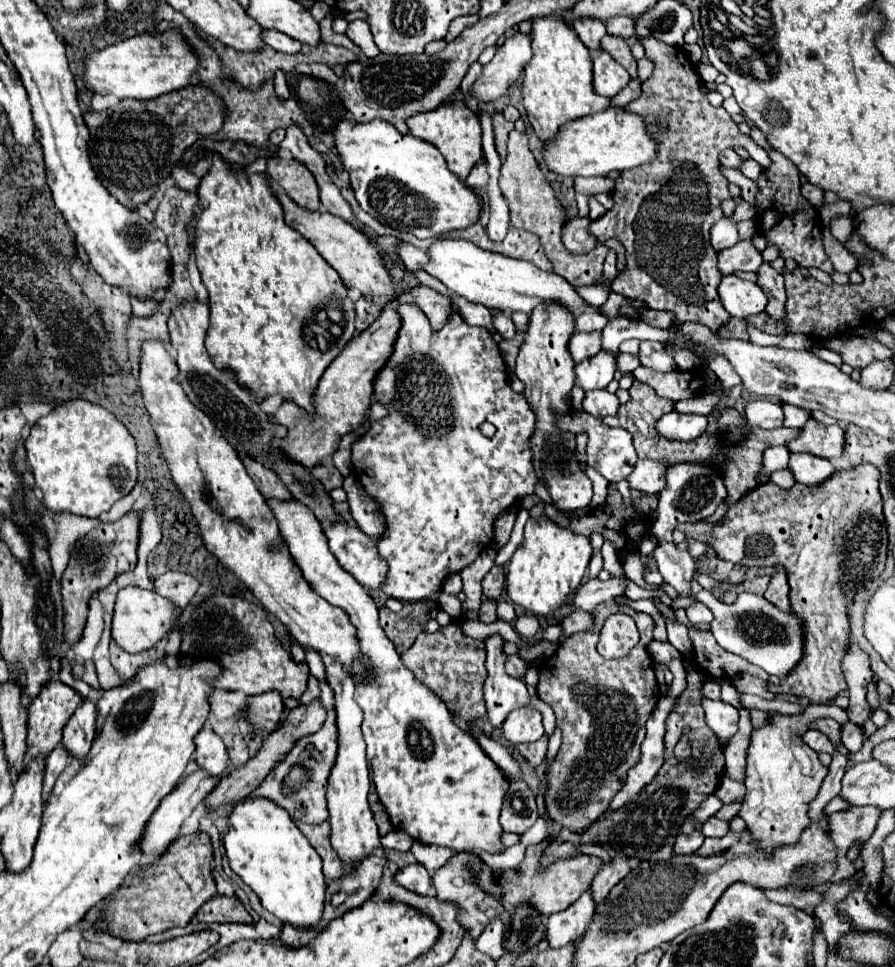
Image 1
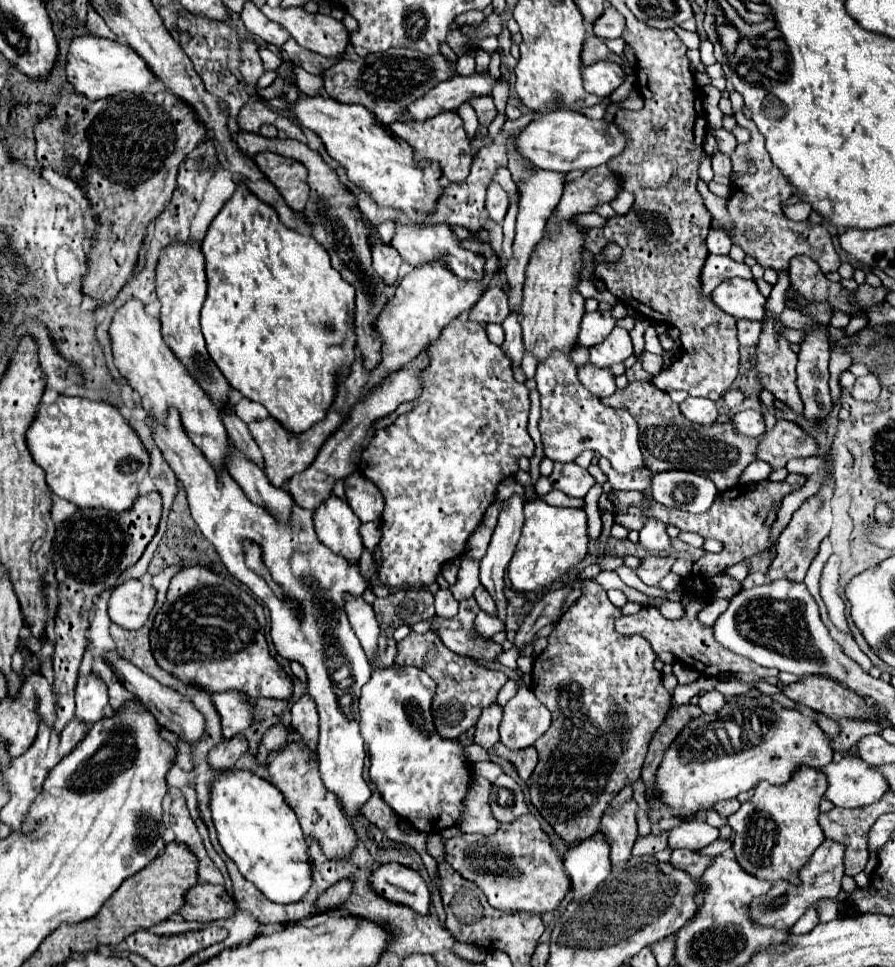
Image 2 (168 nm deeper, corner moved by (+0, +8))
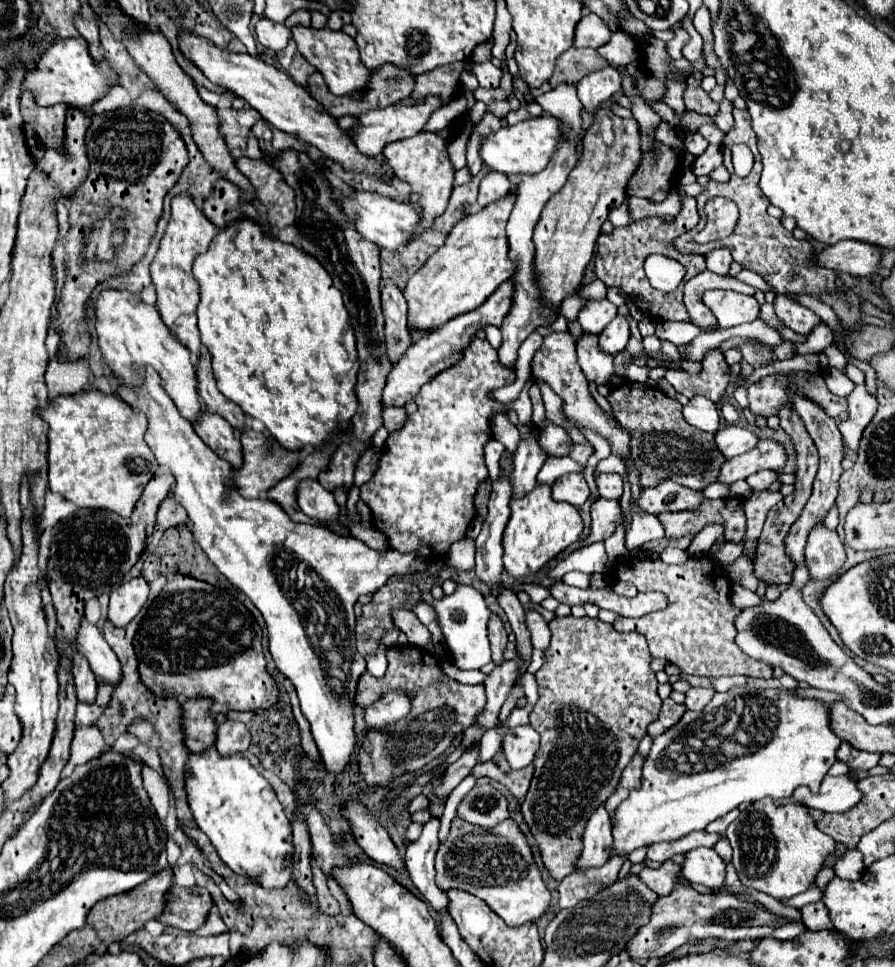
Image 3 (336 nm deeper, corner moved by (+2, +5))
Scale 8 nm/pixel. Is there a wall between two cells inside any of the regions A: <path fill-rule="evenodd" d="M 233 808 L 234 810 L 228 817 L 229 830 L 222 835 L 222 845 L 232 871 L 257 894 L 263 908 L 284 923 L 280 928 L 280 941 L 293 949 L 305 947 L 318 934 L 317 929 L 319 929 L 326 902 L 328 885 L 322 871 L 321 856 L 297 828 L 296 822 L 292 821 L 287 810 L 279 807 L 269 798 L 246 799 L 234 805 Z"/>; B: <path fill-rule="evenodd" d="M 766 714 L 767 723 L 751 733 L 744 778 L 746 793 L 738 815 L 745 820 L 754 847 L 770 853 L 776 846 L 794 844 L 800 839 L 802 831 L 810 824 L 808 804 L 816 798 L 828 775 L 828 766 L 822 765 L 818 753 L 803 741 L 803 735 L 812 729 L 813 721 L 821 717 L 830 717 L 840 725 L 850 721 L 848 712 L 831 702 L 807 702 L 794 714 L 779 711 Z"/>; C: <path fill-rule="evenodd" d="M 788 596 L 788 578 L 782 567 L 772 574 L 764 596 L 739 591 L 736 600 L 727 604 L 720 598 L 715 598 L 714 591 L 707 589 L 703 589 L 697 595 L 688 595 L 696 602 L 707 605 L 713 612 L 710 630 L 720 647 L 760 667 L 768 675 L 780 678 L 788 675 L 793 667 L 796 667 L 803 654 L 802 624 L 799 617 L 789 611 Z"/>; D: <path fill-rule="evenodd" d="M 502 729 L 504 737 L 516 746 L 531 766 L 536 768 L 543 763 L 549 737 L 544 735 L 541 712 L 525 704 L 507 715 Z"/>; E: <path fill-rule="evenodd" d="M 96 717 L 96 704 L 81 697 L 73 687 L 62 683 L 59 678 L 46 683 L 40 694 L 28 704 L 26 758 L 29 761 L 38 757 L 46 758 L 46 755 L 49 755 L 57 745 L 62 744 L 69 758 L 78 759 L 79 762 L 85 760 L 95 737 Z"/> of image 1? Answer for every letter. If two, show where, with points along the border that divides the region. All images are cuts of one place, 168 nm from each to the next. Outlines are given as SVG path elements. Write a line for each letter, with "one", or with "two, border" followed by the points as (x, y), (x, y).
A: two, border (284, 924), (288, 923), (302, 929), (316, 929)
B: one
C: two, border (763, 596), (784, 612), (789, 611)
D: two, border (543, 735), (530, 742), (520, 742), (516, 746)
E: two, border (84, 699), (64, 724), (60, 743)

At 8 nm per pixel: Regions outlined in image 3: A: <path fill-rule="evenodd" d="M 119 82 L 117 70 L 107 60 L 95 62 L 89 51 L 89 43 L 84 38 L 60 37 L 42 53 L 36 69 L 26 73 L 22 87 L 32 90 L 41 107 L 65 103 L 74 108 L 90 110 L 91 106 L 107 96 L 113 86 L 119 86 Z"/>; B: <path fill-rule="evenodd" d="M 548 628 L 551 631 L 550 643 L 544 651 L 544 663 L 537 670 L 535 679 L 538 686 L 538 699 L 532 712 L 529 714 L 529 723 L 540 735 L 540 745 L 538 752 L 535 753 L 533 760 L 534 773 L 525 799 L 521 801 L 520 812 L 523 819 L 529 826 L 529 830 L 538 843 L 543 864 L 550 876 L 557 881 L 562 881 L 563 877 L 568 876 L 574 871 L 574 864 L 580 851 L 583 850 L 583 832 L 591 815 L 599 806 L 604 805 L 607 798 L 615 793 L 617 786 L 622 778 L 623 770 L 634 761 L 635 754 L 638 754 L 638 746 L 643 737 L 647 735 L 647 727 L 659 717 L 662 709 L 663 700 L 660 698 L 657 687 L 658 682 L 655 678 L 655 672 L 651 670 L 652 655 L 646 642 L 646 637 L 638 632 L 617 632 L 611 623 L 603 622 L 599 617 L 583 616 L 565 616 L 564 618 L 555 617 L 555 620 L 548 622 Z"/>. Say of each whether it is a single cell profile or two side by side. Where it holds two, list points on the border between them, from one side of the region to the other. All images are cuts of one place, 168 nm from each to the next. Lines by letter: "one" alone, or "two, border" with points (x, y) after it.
A: one
B: one

